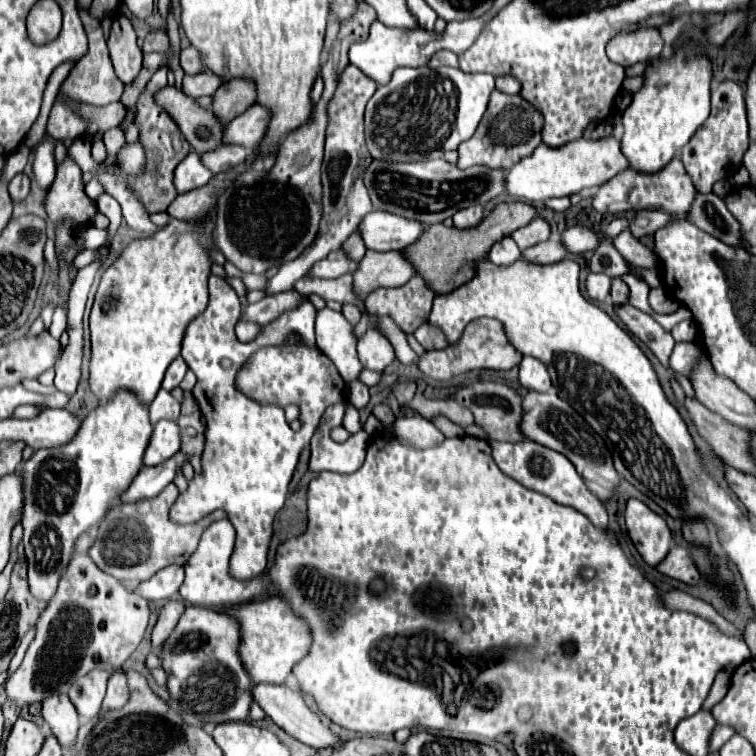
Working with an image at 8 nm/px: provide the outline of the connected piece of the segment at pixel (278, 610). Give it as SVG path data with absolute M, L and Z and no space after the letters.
M272 596L268 600L252 602L242 608L226 608L224 612L236 616L242 626L240 656L254 684L284 684L286 678L292 674L292 668L308 654L308 648L312 644L310 624L306 624L306 620L302 620L302 616L292 610L286 598Z

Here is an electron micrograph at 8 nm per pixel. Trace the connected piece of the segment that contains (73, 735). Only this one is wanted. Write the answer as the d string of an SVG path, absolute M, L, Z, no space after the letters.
M56 694L44 700L42 716L50 728L50 734L58 738L64 750L76 744L78 730L80 730L80 716L66 694Z

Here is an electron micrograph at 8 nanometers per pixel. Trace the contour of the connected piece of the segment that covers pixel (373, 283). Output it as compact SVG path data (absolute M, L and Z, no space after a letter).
M366 250L366 256L360 260L360 268L354 274L354 290L364 300L368 292L380 286L396 288L406 284L416 274L416 266L406 258L404 252Z

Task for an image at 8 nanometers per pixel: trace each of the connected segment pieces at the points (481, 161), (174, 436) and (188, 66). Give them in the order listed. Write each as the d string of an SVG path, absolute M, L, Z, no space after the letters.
M494 90L490 96L488 110L484 112L484 118L476 128L474 136L458 146L456 166L460 170L466 170L470 166L508 170L522 156L532 154L536 146L540 146L540 142L542 142L542 112L538 112L534 104L524 100L520 94L506 94L506 92Z
M160 420L154 426L150 444L144 454L144 466L156 466L180 450L182 428L178 420Z
M188 46L186 50L180 52L180 66L186 74L198 74L204 70L204 62L202 62L202 56L200 52L196 52L196 48Z

